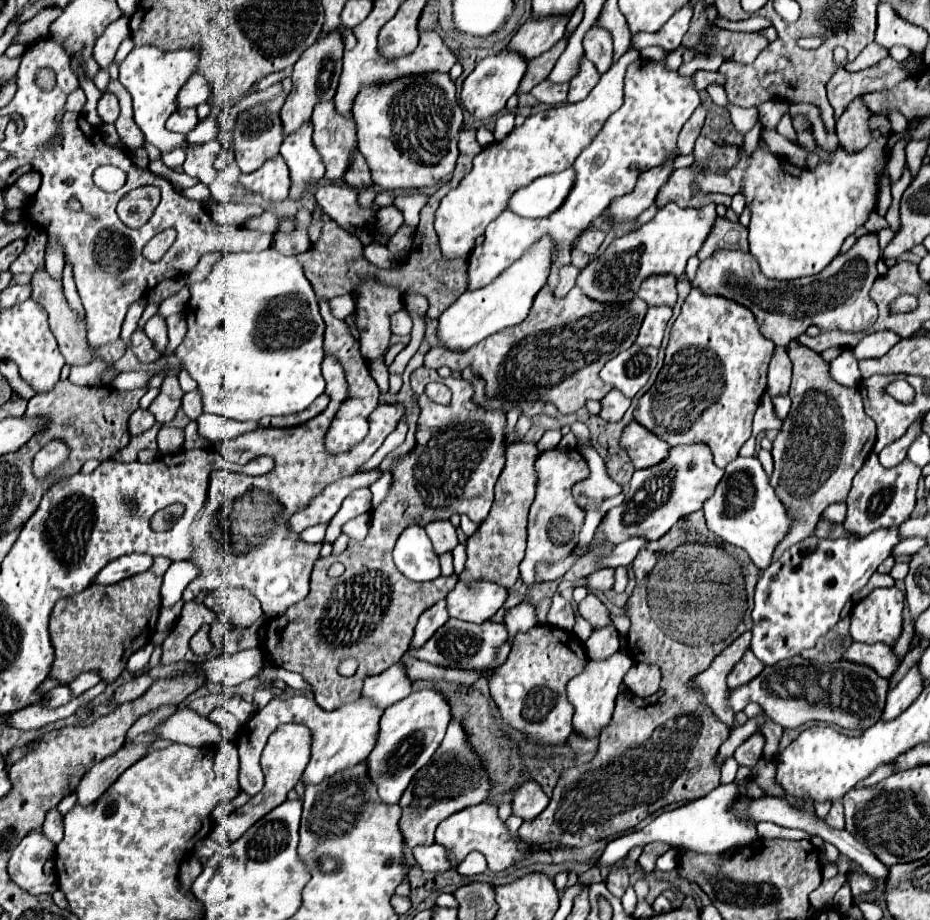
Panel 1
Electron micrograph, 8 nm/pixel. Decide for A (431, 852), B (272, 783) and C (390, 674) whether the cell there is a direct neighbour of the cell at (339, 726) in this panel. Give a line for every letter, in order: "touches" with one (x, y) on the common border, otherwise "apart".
A: apart
B: touches (266, 743)
C: touches (372, 702)

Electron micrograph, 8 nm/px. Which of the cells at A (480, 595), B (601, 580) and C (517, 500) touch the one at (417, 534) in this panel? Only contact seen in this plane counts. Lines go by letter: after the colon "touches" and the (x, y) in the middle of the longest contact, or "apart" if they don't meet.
A: apart
B: apart
C: apart

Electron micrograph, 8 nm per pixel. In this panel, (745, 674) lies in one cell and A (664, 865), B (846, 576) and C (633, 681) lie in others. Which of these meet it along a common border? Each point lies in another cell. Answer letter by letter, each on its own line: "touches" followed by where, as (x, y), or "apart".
A: apart
B: touches (756, 657)
C: apart

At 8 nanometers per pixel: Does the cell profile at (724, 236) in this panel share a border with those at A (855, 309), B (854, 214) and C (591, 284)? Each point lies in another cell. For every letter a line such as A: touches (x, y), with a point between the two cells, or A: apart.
A: touches (724, 249)
B: touches (747, 239)
C: touches (707, 234)

